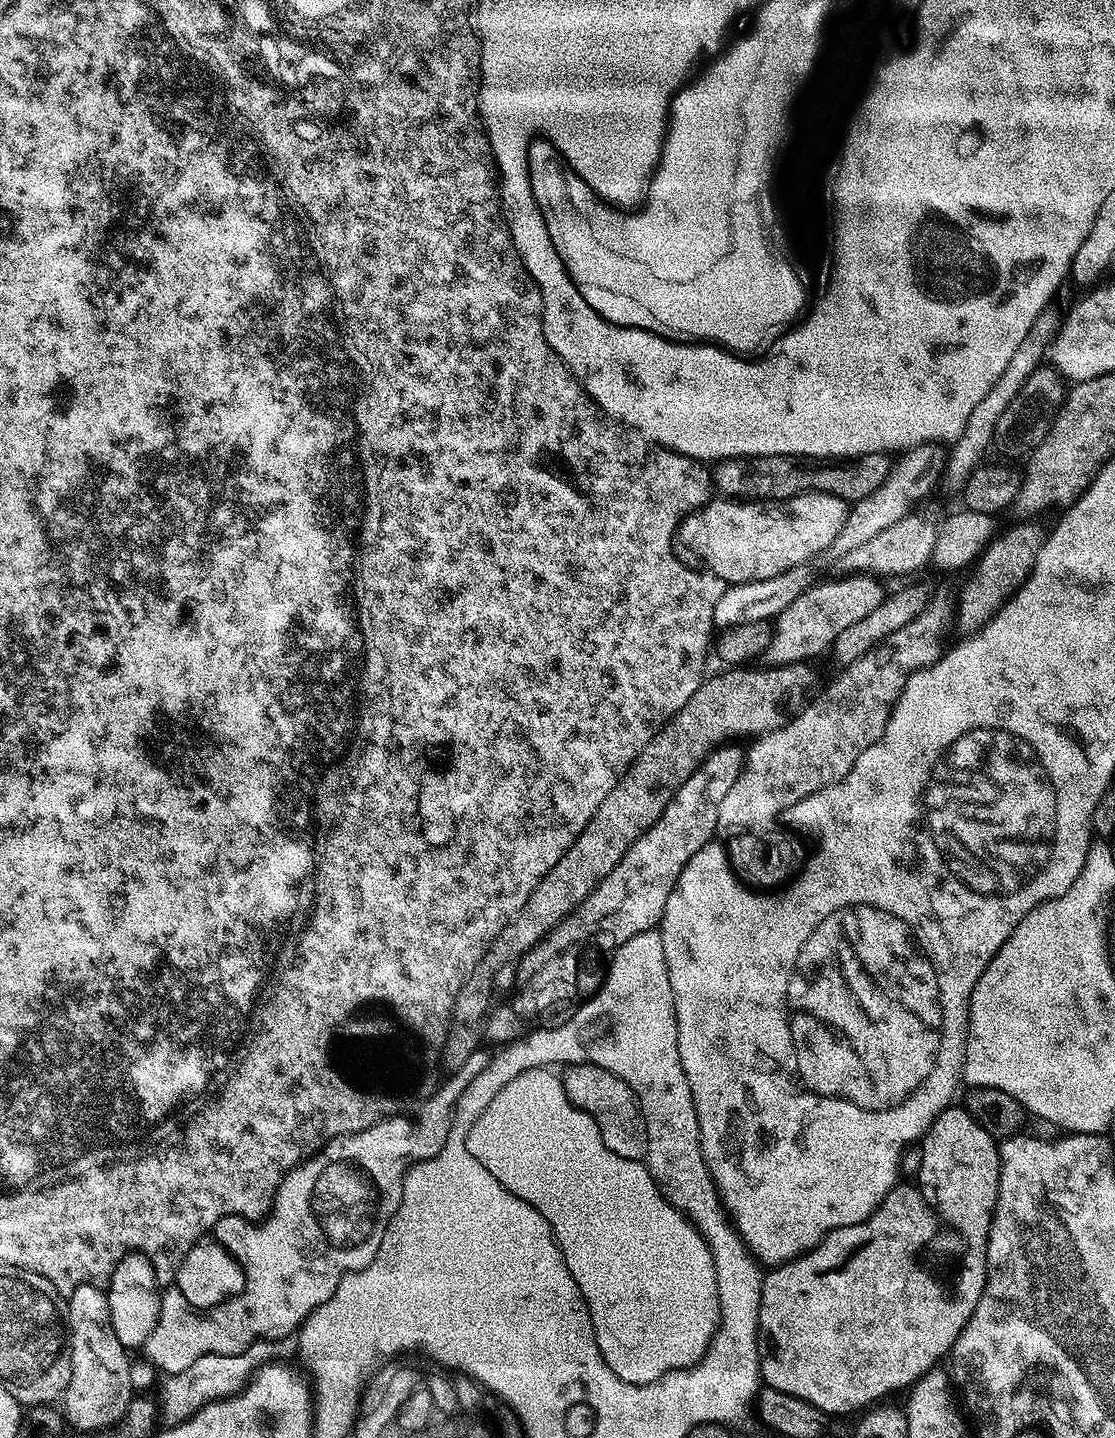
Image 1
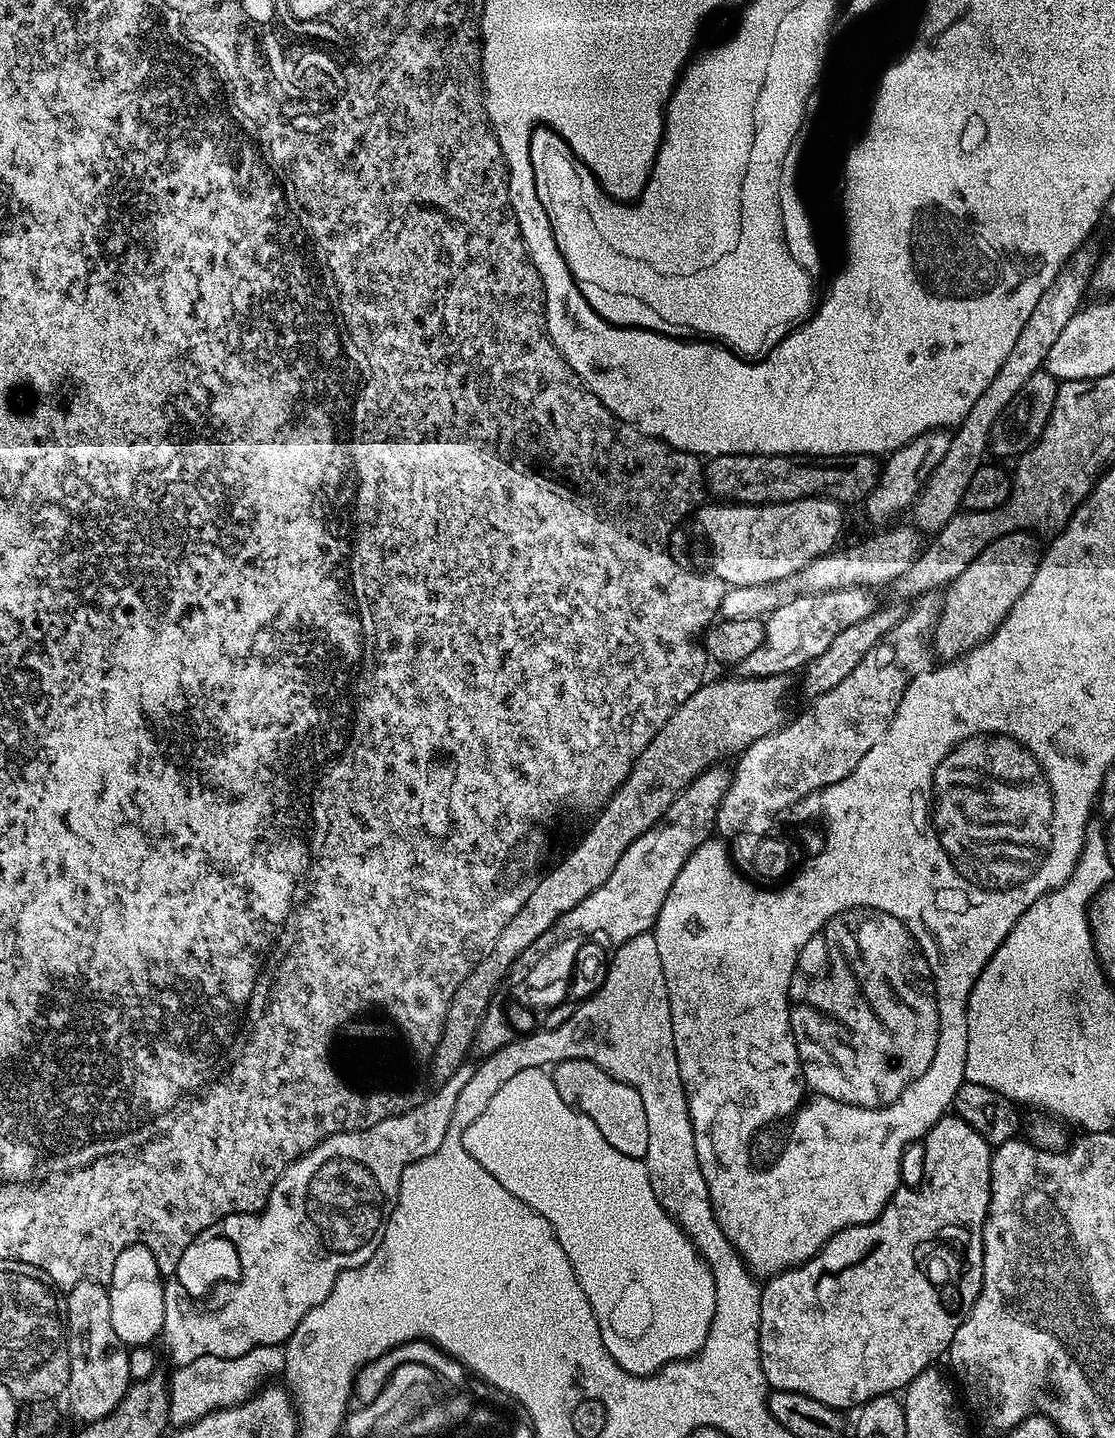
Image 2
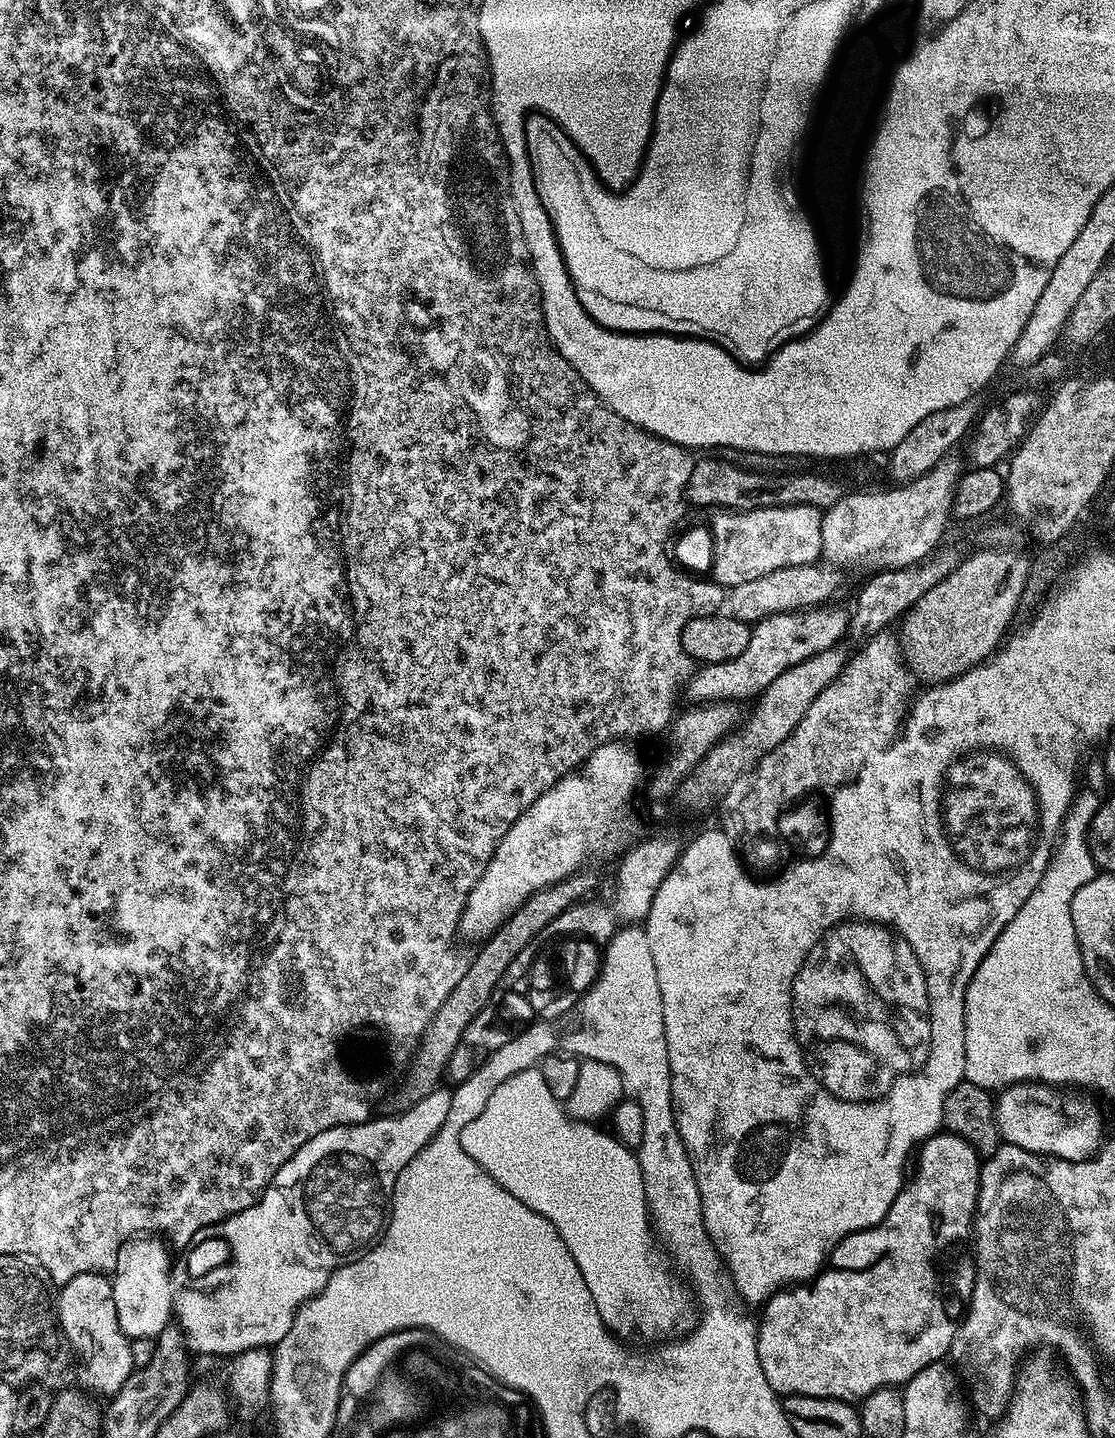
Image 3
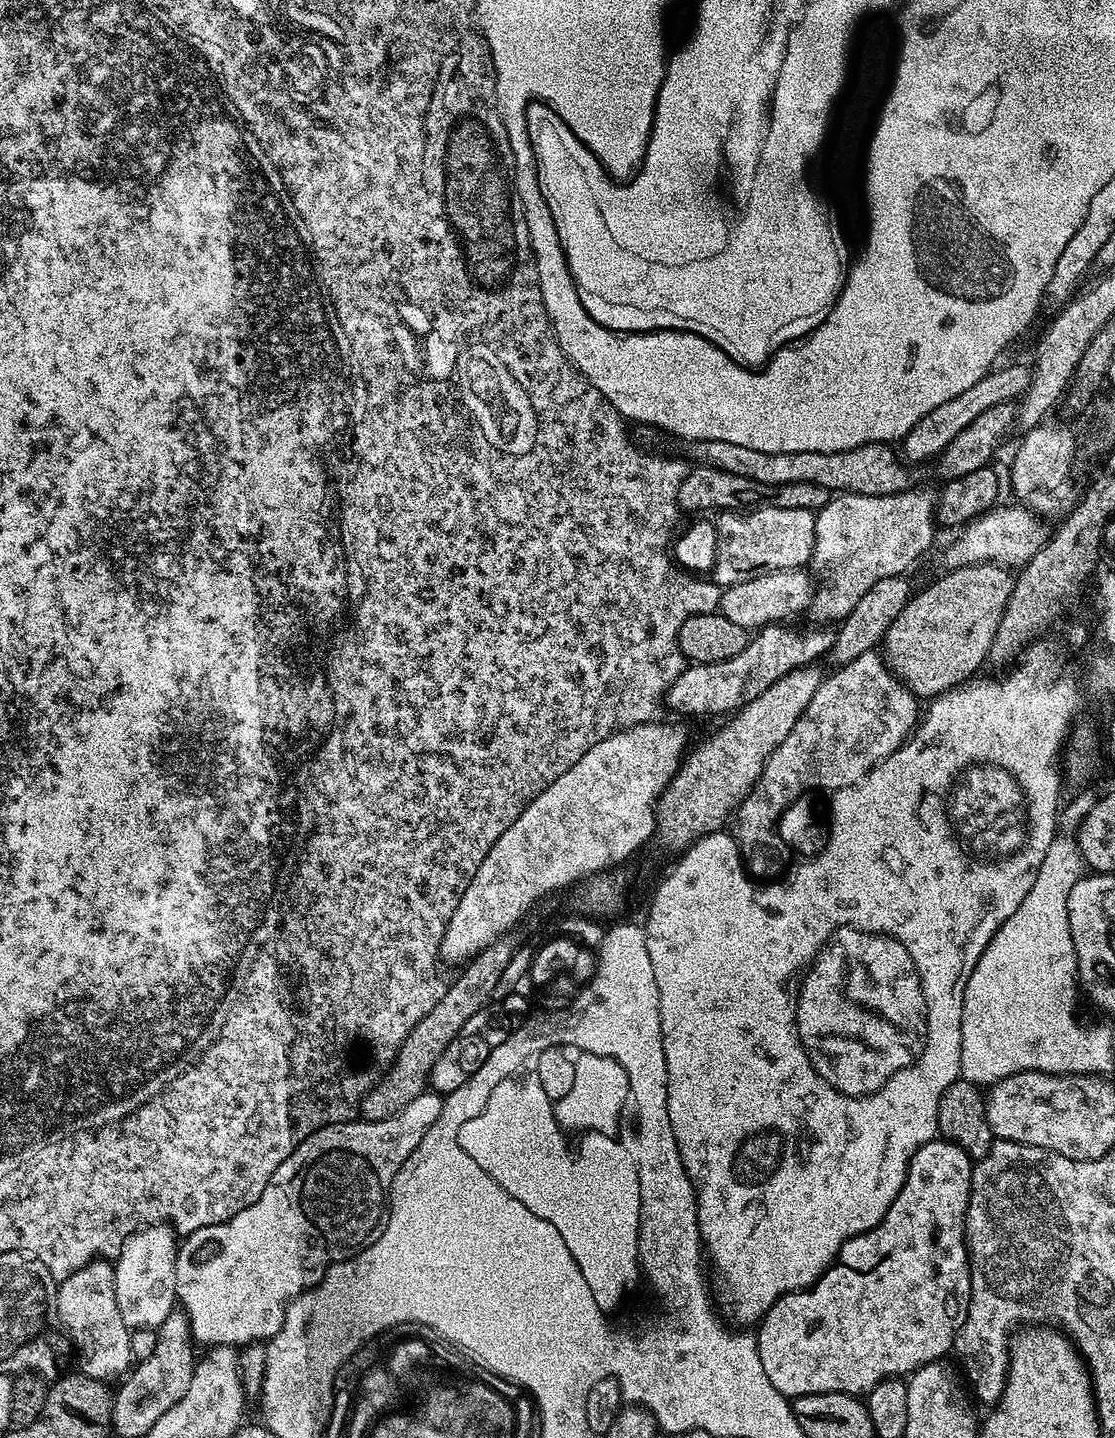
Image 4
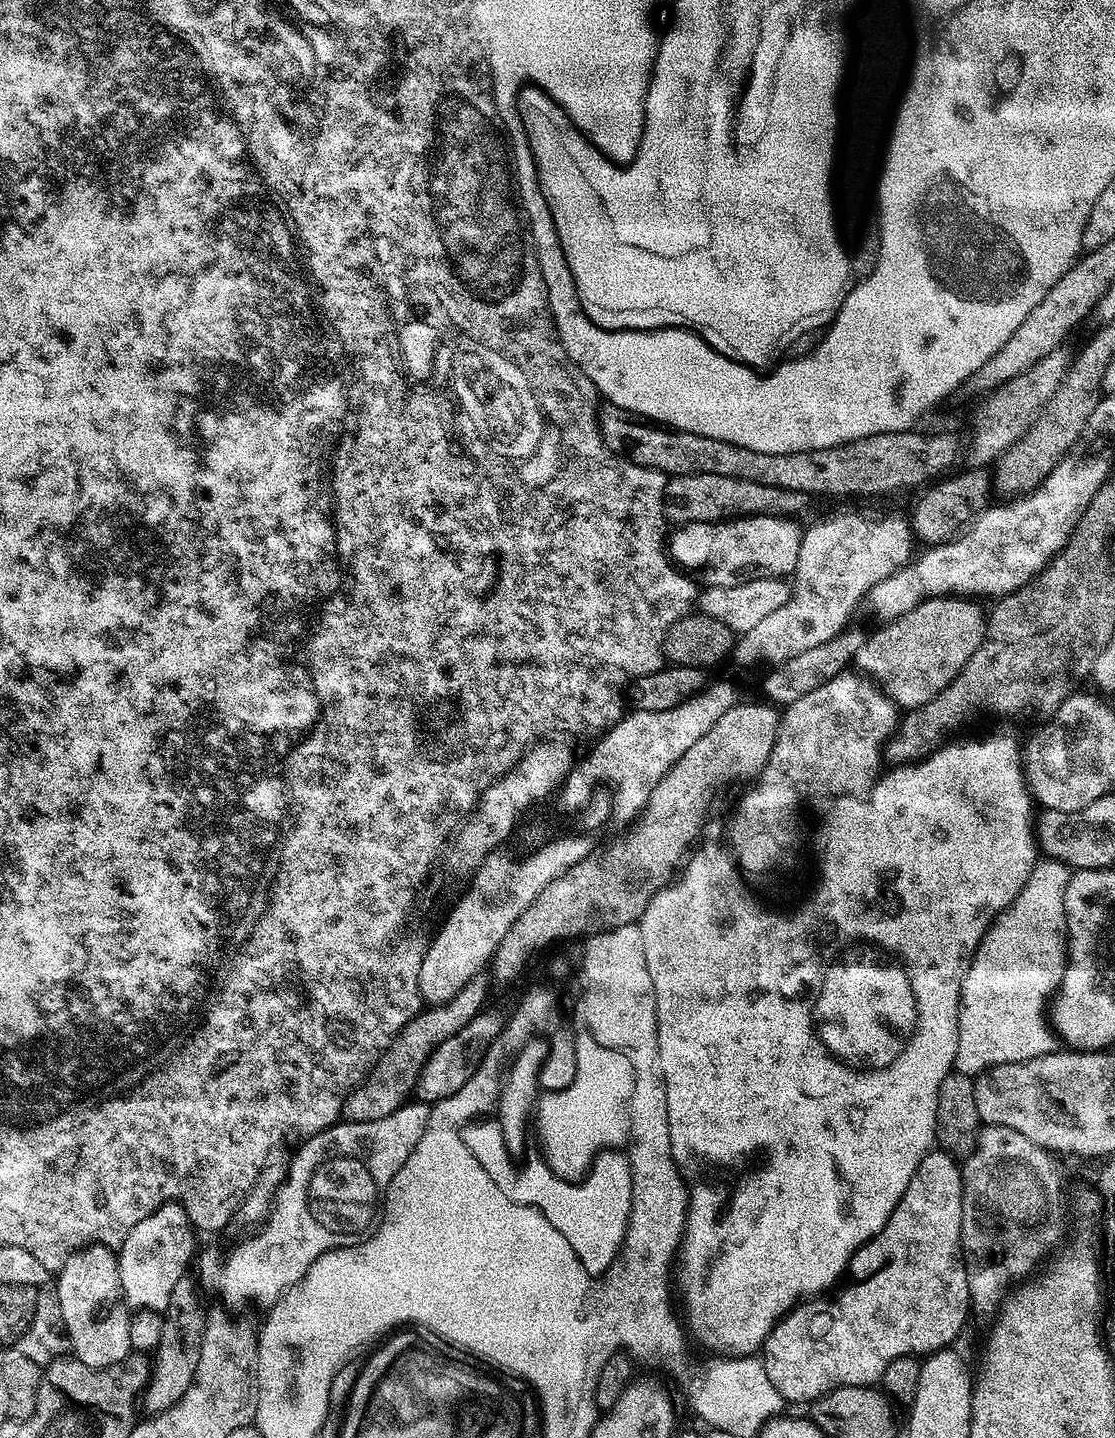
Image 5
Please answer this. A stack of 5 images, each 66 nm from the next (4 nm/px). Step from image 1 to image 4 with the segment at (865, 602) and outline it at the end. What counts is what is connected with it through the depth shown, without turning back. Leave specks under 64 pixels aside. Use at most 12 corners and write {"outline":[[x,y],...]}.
{"outline":[[766,624],[742,654],[689,663],[663,703],[732,714],[826,656],[828,626]]}

